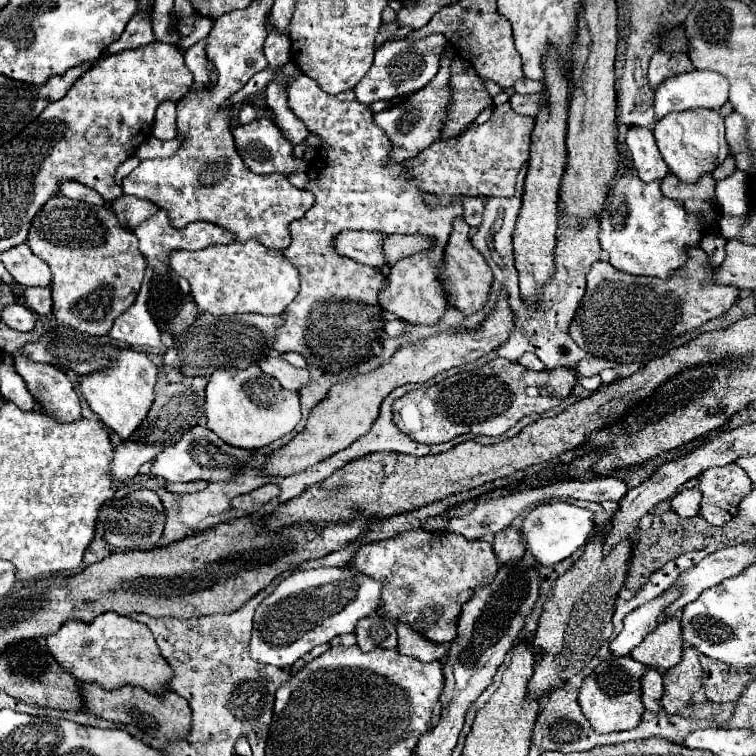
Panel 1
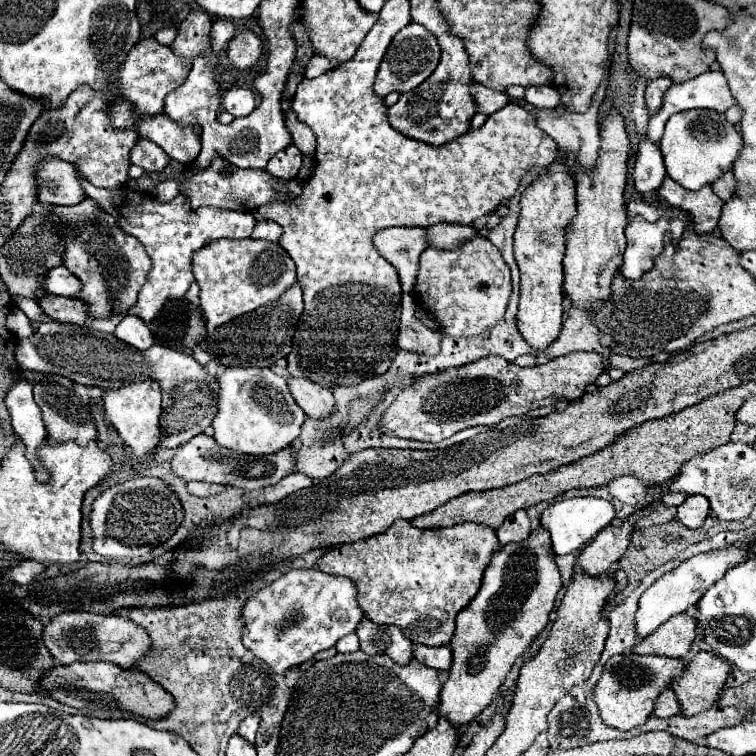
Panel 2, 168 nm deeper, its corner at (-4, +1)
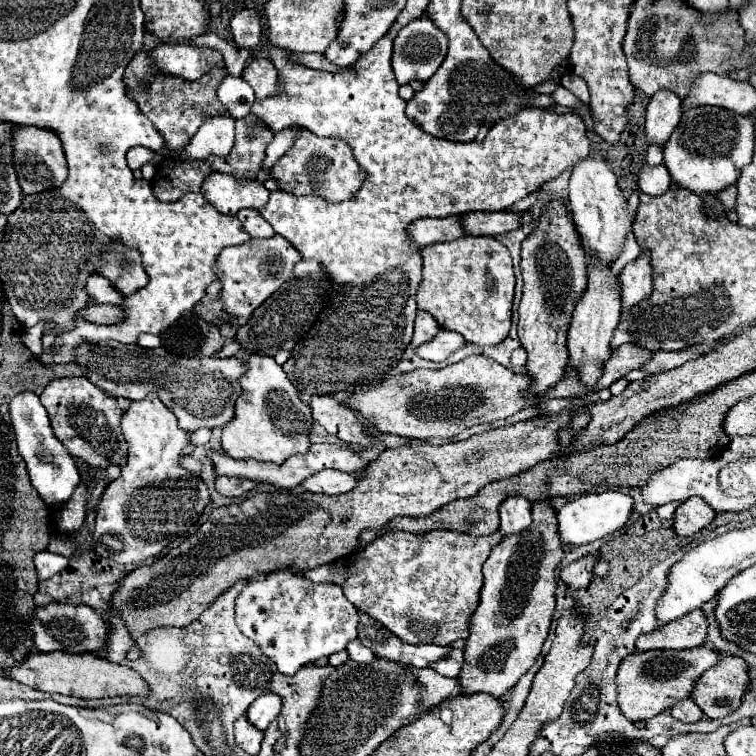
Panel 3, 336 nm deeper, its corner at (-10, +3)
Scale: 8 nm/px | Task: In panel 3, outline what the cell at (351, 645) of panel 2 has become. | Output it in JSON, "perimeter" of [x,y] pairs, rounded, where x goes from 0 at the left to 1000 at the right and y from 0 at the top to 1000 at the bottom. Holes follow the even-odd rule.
{"perimeter":[[[474,845],[463,848],[463,853],[458,856],[458,861],[460,861],[463,872],[468,872],[471,877],[481,877],[484,880],[484,877],[492,877],[497,872],[497,866],[487,856],[481,856]]]}

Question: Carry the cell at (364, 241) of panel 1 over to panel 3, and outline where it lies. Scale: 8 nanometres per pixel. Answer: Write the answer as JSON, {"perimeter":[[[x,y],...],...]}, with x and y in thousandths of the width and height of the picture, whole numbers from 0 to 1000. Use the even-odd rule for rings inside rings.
{"perimeter":[[[598,284],[587,290],[553,290],[540,300],[540,311],[556,329],[579,319],[601,319],[614,311],[611,287]]]}

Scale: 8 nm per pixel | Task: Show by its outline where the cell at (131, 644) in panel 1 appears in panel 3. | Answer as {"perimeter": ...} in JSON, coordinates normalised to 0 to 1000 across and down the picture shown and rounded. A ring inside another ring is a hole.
{"perimeter":[[[63,798],[48,803],[40,813],[42,848],[50,861],[87,861],[87,864],[122,864],[140,856],[140,843],[146,832],[140,821],[116,800],[93,800],[93,798]]]}

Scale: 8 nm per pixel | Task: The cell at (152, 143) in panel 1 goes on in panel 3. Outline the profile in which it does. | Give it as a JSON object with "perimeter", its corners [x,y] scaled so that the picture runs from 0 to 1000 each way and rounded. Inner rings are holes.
{"perimeter":[[[175,194],[167,208],[169,208],[169,221],[172,224],[185,224],[190,216],[209,216],[209,213],[214,213],[214,208],[209,202],[198,200],[193,194]]]}

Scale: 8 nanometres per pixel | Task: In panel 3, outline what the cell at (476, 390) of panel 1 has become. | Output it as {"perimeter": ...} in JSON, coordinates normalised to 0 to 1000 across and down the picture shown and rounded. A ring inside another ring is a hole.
{"perimeter":[[[828,454],[810,464],[807,478],[802,478],[799,496],[791,501],[791,509],[786,515],[772,512],[765,504],[765,493],[757,493],[759,488],[751,488],[746,501],[730,512],[720,525],[714,528],[690,528],[690,517],[698,515],[701,504],[696,496],[683,496],[675,488],[659,483],[656,478],[648,478],[646,472],[619,472],[601,483],[569,491],[569,488],[550,488],[542,493],[529,493],[521,499],[508,501],[497,512],[471,515],[455,536],[474,544],[492,565],[497,565],[503,573],[519,573],[532,575],[542,581],[571,581],[571,578],[603,578],[608,570],[632,562],[632,560],[651,560],[656,554],[669,554],[680,549],[683,544],[709,536],[720,528],[730,525],[770,525],[775,520],[786,520],[794,515],[804,515],[812,504],[828,499],[836,488],[849,488],[860,478],[862,464]]]}

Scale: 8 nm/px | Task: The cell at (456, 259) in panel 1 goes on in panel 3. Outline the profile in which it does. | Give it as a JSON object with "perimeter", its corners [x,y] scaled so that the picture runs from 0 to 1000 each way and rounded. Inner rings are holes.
{"perimeter":[[[608,313],[595,321],[571,321],[561,327],[561,356],[553,377],[550,401],[553,409],[566,411],[585,435],[608,440],[619,454],[659,456],[672,446],[677,427],[677,396],[680,396],[680,358],[675,332],[653,313]]]}

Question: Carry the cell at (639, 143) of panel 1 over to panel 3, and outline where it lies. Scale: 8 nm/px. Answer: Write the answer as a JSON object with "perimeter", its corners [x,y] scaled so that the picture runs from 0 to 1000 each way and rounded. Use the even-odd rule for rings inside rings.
{"perimeter":[[[878,218],[870,221],[852,221],[844,229],[844,247],[857,258],[876,258],[886,250],[886,231]]]}

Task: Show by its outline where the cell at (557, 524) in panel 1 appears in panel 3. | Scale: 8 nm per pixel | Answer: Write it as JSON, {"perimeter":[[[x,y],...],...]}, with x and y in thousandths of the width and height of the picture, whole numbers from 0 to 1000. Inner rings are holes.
{"perimeter":[[[799,649],[799,652],[772,652],[757,663],[751,663],[738,676],[738,702],[743,718],[751,721],[770,721],[770,718],[786,718],[820,697],[825,697],[833,687],[839,660],[833,655],[825,655],[820,649]]]}

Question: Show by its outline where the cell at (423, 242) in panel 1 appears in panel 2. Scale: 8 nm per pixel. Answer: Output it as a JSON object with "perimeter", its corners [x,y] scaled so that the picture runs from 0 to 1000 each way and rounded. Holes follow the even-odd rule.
{"perimeter":[[[579,295],[563,303],[563,321],[574,329],[603,329],[614,319],[619,319],[630,303],[624,298],[603,298],[603,295]]]}

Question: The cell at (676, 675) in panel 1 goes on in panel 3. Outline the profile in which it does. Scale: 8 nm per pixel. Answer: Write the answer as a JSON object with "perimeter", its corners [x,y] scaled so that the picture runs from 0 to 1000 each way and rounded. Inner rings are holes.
{"perimeter":[[[958,869],[923,898],[915,925],[939,951],[958,951],[974,940],[992,906],[989,880],[981,869]]]}

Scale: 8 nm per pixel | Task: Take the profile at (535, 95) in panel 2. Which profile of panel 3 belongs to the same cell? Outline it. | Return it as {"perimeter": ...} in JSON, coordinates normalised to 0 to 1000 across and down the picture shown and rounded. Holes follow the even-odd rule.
{"perimeter":[[[738,115],[738,118],[730,123],[730,131],[733,131],[738,139],[751,142],[751,144],[765,144],[765,142],[770,139],[770,134],[767,134],[759,123],[754,123],[751,118],[746,118],[746,115]]]}

